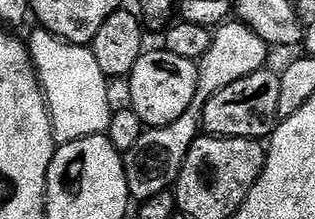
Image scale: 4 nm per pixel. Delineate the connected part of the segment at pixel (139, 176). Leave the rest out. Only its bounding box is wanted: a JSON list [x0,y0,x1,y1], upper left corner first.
[123,19,269,202]

